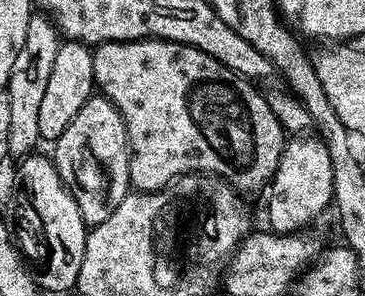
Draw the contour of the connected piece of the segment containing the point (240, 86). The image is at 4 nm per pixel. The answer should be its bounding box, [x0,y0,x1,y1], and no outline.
[92,39,288,194]

